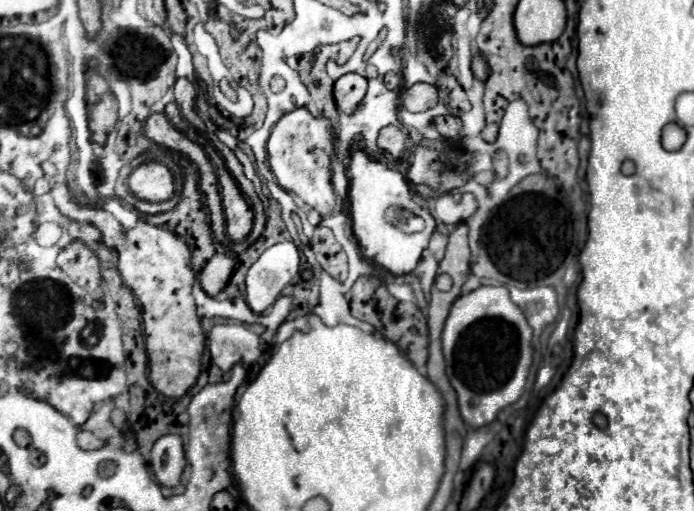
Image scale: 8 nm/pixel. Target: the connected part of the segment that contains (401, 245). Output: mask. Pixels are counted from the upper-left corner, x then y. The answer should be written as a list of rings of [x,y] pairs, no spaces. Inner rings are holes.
[[[358,149],[352,153],[348,173],[350,173],[350,193],[348,193],[350,215],[354,223],[354,235],[358,237],[364,255],[372,263],[378,263],[380,267],[388,269],[394,275],[410,273],[418,265],[422,251],[428,245],[430,235],[434,233],[434,219],[430,217],[428,211],[422,209],[418,201],[412,201],[414,195],[410,191],[410,185],[398,169],[390,169]],[[392,209],[400,209],[406,215],[422,215],[426,219],[426,229],[422,233],[410,233],[410,235],[404,233],[404,229],[390,217]]]

